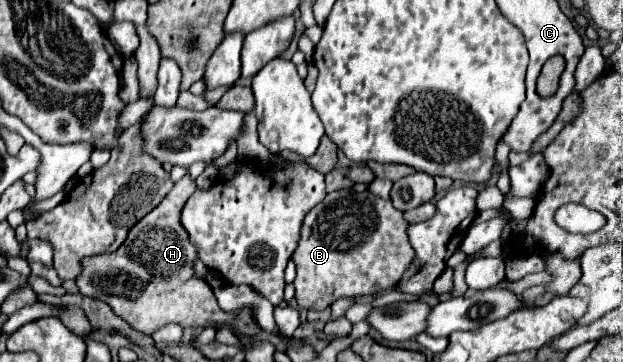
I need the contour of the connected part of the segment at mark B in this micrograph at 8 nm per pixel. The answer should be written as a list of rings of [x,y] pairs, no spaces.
[[[339,190],[327,194],[327,198],[321,204],[317,204],[303,220],[299,248],[293,254],[293,260],[297,264],[297,278],[295,278],[297,304],[305,310],[325,310],[341,296],[379,294],[395,286],[415,260],[415,250],[409,242],[407,228],[409,222],[403,218],[403,212],[393,208],[391,200],[377,198],[371,192],[357,194]]]

